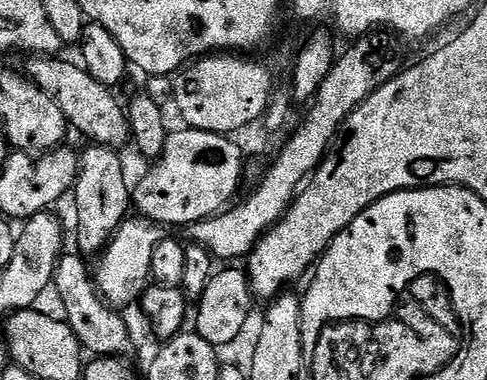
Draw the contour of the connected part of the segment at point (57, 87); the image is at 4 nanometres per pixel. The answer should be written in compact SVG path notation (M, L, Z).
M34 56L24 67L24 74L60 106L67 123L74 126L91 143L111 148L121 148L131 141L130 120L127 111L114 99L115 91L100 84L77 61L65 62L62 56Z

